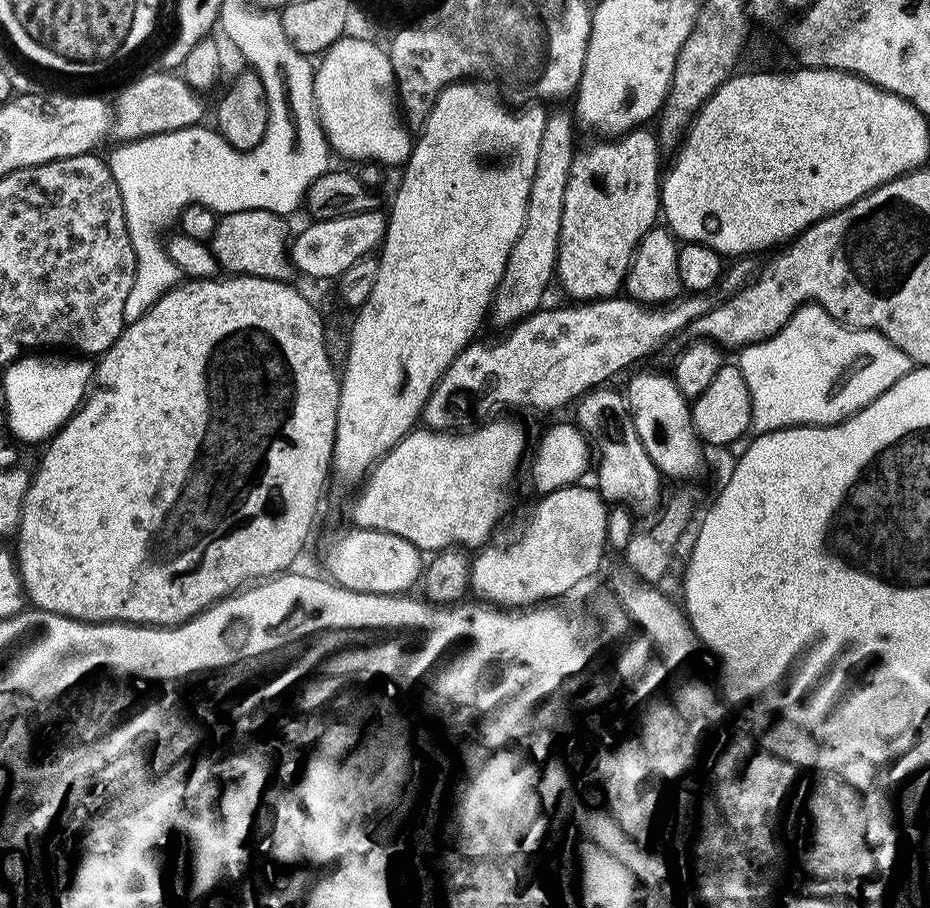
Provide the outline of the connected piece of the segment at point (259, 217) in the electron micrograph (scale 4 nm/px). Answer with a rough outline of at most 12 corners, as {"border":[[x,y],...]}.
{"border":[[277,213],[221,215],[211,254],[228,274],[287,277]]}

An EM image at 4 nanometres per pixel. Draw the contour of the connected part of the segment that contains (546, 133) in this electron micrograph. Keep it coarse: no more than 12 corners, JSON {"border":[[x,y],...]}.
{"border":[[573,117],[545,119],[524,225],[490,320],[545,303],[578,151]]}

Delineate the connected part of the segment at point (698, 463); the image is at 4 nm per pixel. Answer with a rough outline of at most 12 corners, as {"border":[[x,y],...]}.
{"border":[[671,375],[628,380],[628,411],[665,477],[696,476],[705,445]]}

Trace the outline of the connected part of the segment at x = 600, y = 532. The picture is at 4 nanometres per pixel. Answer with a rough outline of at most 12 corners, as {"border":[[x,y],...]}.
{"border":[[543,493],[512,545],[471,557],[477,601],[515,610],[600,568],[609,505]]}

